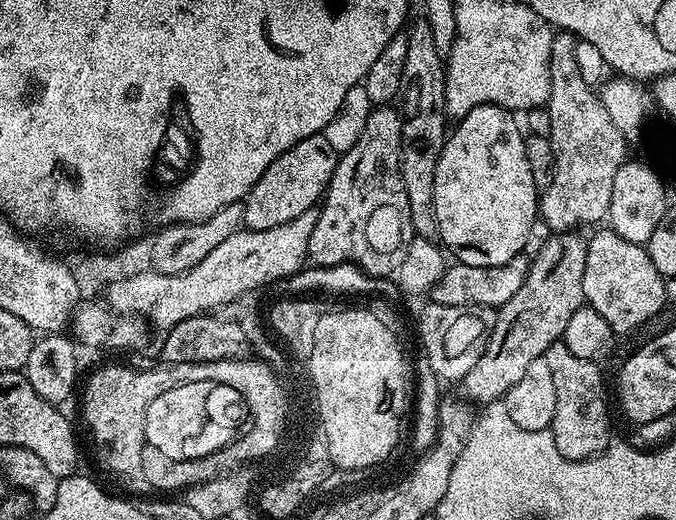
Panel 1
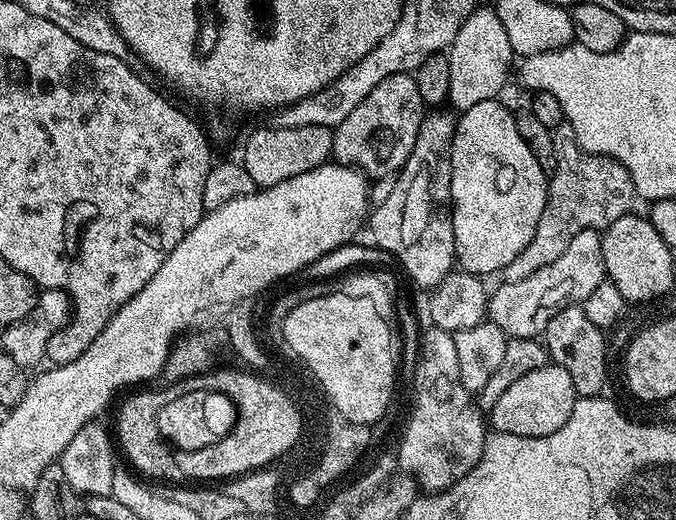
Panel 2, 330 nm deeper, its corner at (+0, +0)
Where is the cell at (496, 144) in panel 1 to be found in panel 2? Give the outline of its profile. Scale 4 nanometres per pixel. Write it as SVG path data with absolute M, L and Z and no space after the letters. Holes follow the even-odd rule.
M499 99L478 102L478 106L470 106L465 112L459 113L452 143L452 225L454 226L454 246L456 247L455 263L463 271L481 278L488 278L491 272L492 275L499 274L503 268L510 266L510 262L514 262L514 258L518 258L518 254L522 254L522 250L526 250L530 238L534 238L534 230L538 230L538 218L542 218L542 210L546 206L550 179L549 173L544 172L542 166L538 166L538 158L534 158L534 154L530 154L530 146L526 146L522 134L518 134L513 109L510 110L506 105L500 103Z

